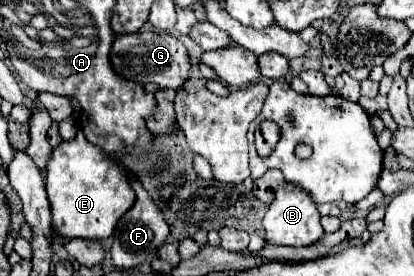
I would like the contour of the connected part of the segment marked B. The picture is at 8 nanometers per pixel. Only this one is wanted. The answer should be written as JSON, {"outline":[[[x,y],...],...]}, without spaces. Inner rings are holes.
{"outline":[[[290,183],[282,185],[276,191],[274,201],[268,207],[268,213],[264,217],[264,229],[266,229],[266,241],[272,245],[290,245],[290,247],[306,247],[316,243],[322,235],[324,229],[320,225],[320,213],[306,195],[306,191],[298,191],[298,187],[290,187]]]}

